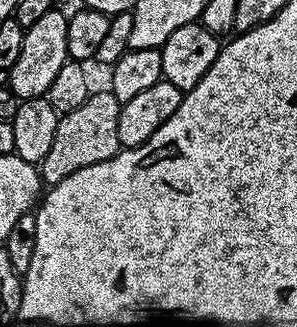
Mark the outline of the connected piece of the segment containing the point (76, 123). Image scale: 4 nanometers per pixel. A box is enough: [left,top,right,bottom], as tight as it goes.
[39,88,122,186]

